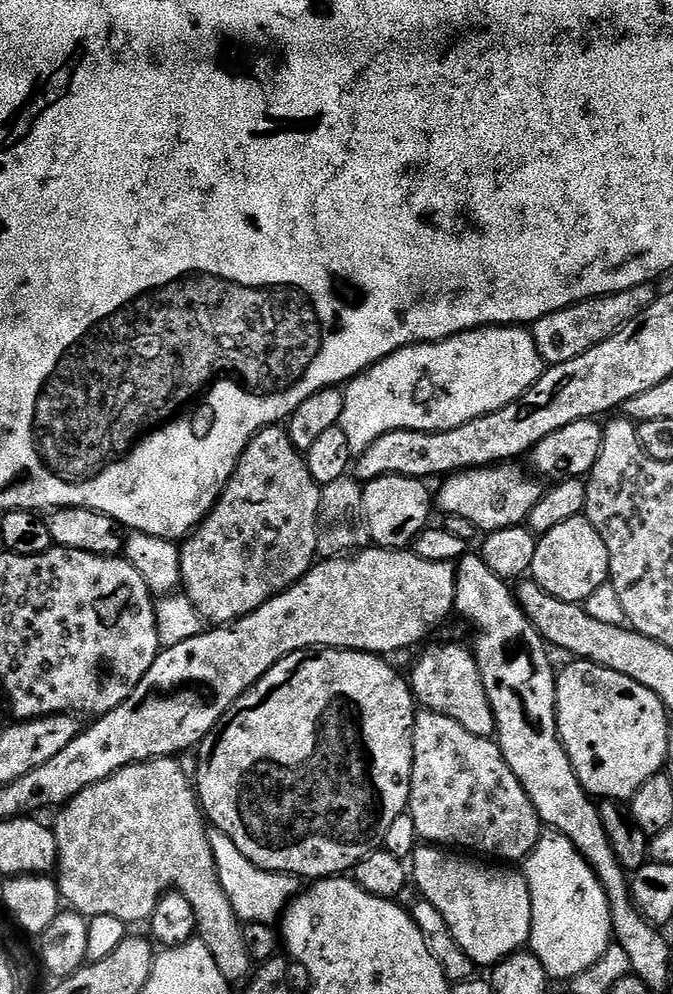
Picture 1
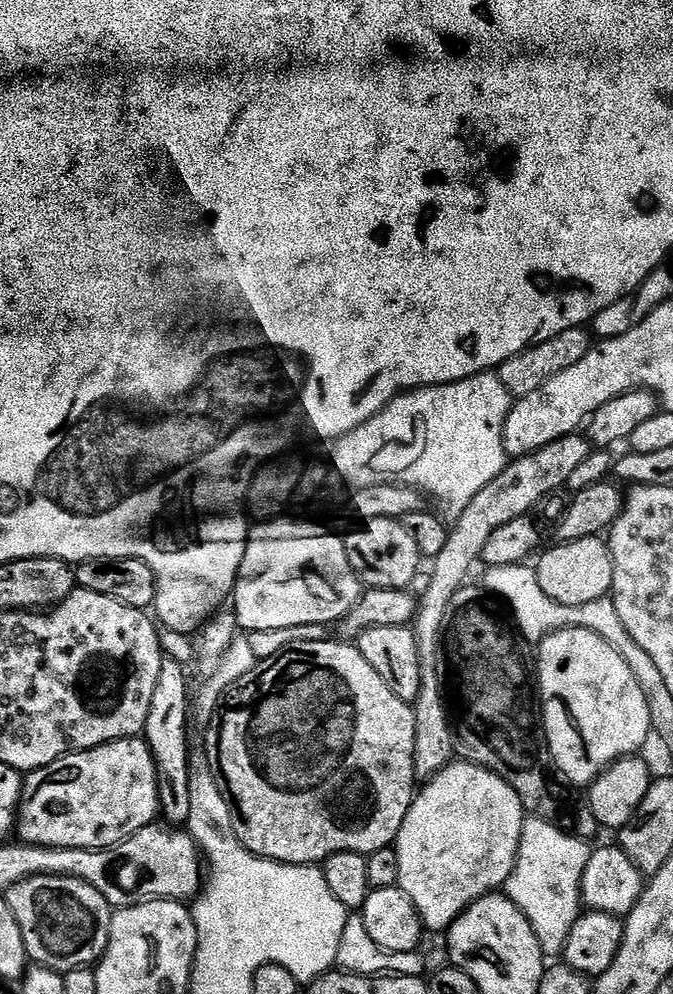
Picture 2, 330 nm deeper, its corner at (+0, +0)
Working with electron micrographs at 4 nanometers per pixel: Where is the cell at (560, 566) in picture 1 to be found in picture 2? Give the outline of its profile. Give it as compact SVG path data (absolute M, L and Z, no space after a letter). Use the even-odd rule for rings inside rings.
M591 536L569 544L560 542L555 546L557 548L549 552L541 551L540 561L534 565L538 586L542 586L554 602L562 602L562 606L586 606L603 601L611 593L614 562L607 543L601 537Z

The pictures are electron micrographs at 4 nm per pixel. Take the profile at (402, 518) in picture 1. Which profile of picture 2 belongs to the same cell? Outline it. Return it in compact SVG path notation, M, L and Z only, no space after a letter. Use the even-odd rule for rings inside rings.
M378 518L365 520L353 530L349 536L343 537L346 546L346 558L350 558L350 566L354 566L356 576L365 589L409 587L408 583L416 576L422 557L418 544L410 538L410 530L399 520Z

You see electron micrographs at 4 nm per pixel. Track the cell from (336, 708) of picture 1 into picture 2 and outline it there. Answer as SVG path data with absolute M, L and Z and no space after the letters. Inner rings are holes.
M325 638L323 640L300 640L290 648L285 648L269 660L259 661L257 668L250 674L246 674L242 678L238 678L238 682L233 684L224 698L220 702L218 709L218 720L220 716L220 741L217 742L216 748L207 749L206 755L209 761L214 762L218 769L219 779L222 781L222 791L224 800L230 806L232 811L232 829L236 832L236 837L242 842L242 846L246 846L246 850L250 850L256 856L262 856L265 860L276 860L280 864L307 864L309 866L319 865L325 860L329 860L334 854L342 854L343 852L353 852L354 854L362 854L369 857L373 852L382 850L383 848L391 848L396 843L396 835L402 830L402 822L406 822L406 814L410 810L413 800L416 798L418 791L418 777L414 770L414 707L409 701L398 698L398 694L394 694L394 690L390 690L390 686L386 686L386 682L382 682L382 678L378 674L378 670L374 670L374 666L370 666L370 662L366 662L366 658L362 658L359 647L352 642L344 642L348 644L339 644L336 640Z

